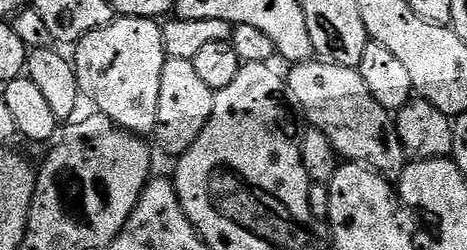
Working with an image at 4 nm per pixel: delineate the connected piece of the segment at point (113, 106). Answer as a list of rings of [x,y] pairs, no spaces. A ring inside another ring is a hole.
[[[127,17],[113,18],[110,25],[94,29],[90,33],[86,33],[86,37],[82,37],[79,43],[75,44],[74,51],[76,51],[76,59],[74,55],[74,66],[76,69],[76,76],[78,77],[78,85],[80,86],[81,96],[85,100],[88,99],[93,103],[95,110],[99,114],[108,118],[111,123],[116,124],[117,127],[124,128],[125,131],[131,131],[133,135],[141,137],[148,137],[156,130],[156,122],[158,121],[158,89],[162,86],[162,69],[164,68],[164,46],[162,45],[162,26],[155,19],[129,19]]]

